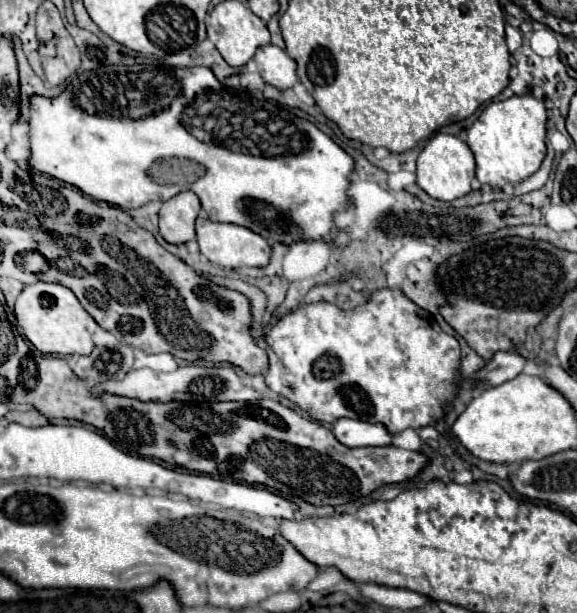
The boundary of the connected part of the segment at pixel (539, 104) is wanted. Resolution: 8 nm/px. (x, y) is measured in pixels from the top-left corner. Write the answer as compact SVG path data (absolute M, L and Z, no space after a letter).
M532 94L490 102L470 126L466 140L476 158L476 178L482 184L502 188L506 182L522 182L532 176L546 156L546 120L544 102Z

